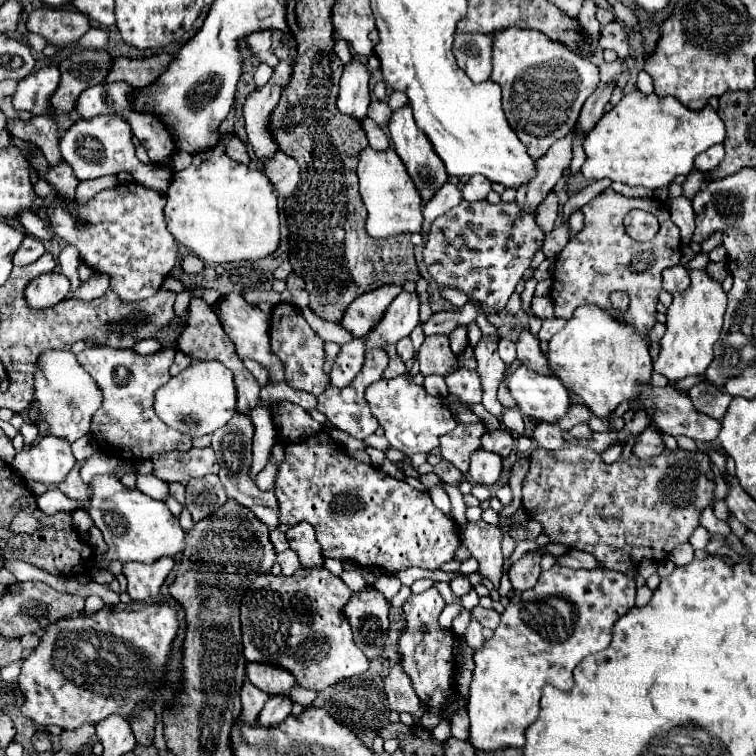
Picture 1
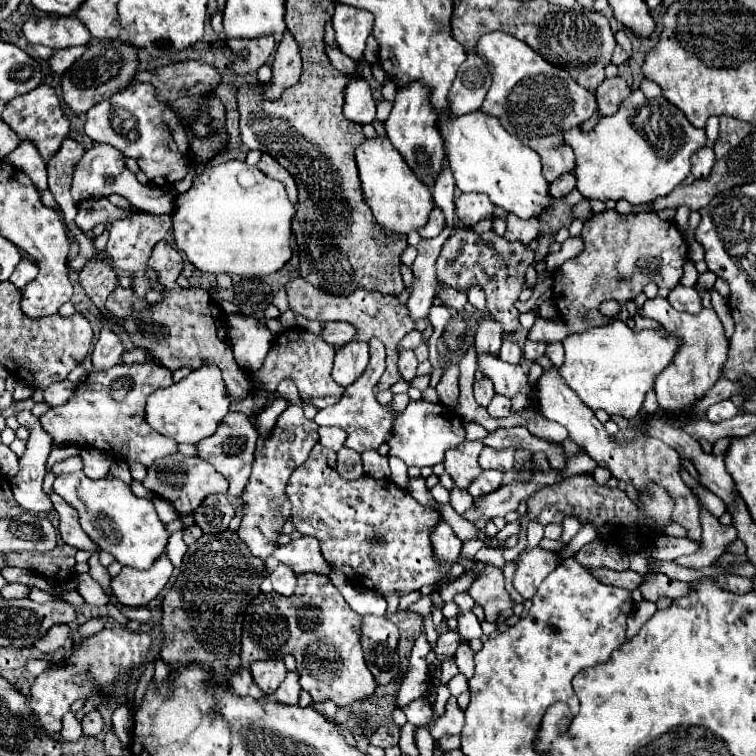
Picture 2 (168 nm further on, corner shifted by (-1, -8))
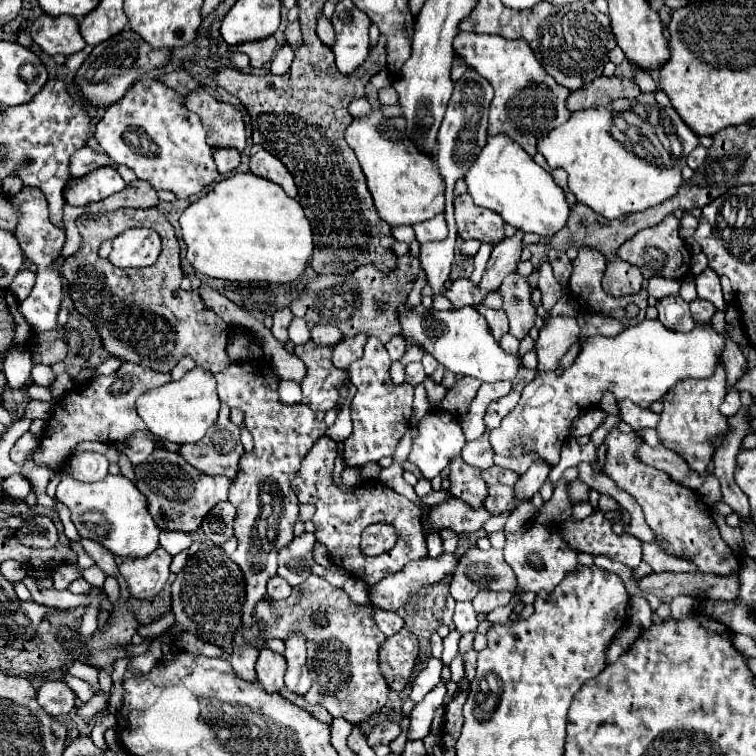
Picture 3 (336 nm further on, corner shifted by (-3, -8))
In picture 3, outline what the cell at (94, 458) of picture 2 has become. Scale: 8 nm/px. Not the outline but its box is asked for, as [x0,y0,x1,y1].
[70,453,108,481]

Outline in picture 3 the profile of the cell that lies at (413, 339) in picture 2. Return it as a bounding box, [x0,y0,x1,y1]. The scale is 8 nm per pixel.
[386,335,406,361]

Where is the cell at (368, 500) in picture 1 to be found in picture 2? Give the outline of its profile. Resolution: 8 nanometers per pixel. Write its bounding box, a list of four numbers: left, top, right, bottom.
[286,443,450,597]

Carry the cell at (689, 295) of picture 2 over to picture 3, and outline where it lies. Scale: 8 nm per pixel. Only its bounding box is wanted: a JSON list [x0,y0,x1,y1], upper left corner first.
[690,299,716,323]

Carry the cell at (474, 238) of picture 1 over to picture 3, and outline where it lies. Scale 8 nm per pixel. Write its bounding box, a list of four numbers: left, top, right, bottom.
[496,271,536,339]

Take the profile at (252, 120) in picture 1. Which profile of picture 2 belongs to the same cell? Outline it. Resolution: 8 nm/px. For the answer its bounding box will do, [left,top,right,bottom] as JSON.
[266,31,302,99]

